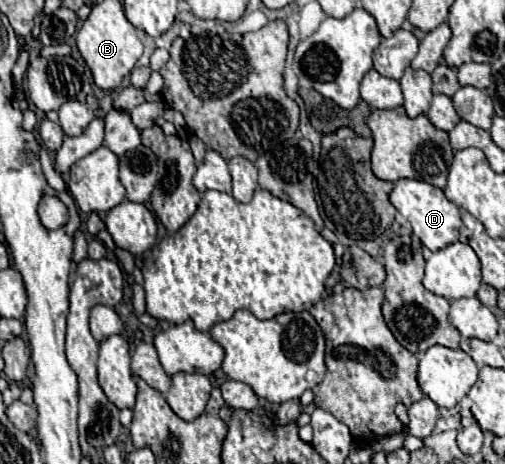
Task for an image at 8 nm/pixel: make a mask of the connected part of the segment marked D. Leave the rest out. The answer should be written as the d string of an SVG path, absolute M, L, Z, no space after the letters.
M399 179L391 191L391 203L393 207L411 223L413 233L421 239L421 243L431 249L439 251L459 239L459 227L461 227L461 217L459 209L445 197L445 193L425 181L415 181L415 179Z

